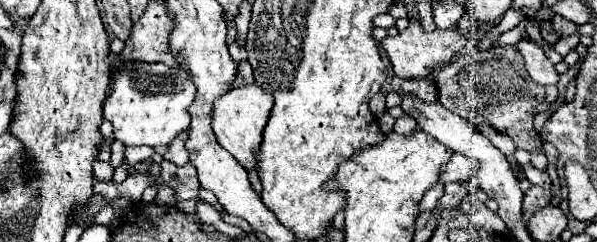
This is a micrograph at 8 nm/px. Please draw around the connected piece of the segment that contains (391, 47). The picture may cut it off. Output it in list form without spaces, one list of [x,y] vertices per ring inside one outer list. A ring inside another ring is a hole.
[[[411,20],[409,26],[399,32],[397,36],[385,36],[381,40],[381,46],[385,48],[391,66],[393,66],[393,74],[397,78],[403,80],[413,80],[413,78],[427,78],[429,74],[433,74],[435,68],[449,64],[459,50],[463,50],[467,44],[467,38],[459,34],[459,30],[433,30],[433,32],[423,32],[421,22]]]

